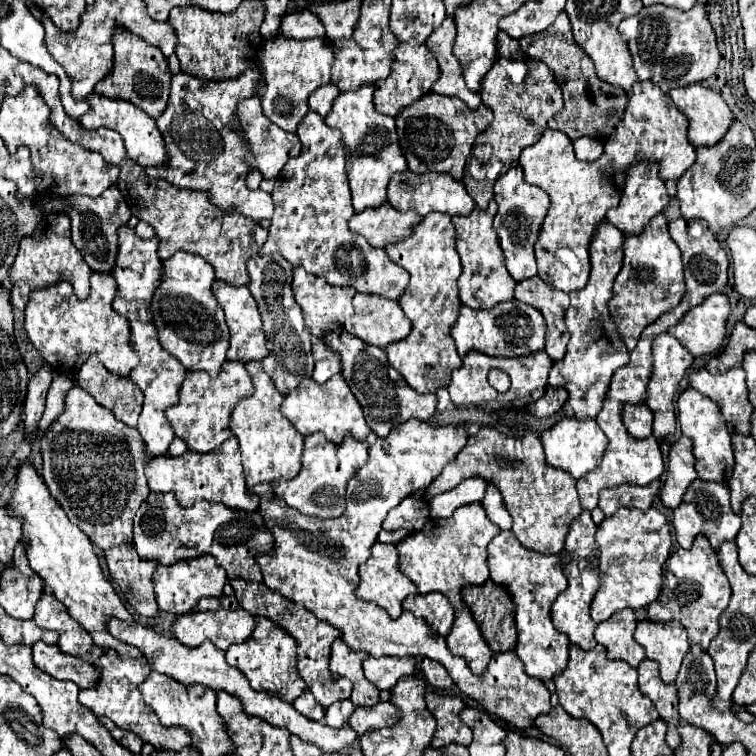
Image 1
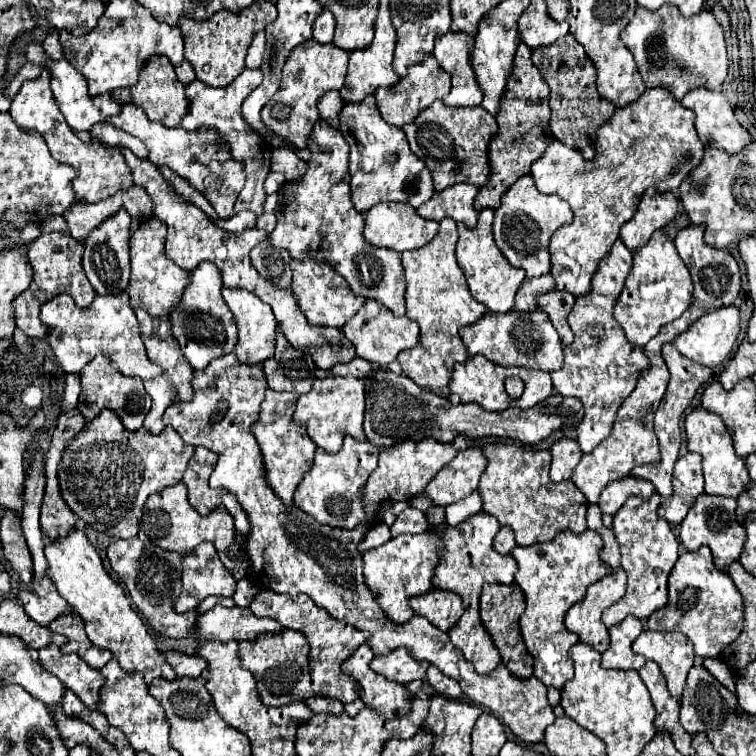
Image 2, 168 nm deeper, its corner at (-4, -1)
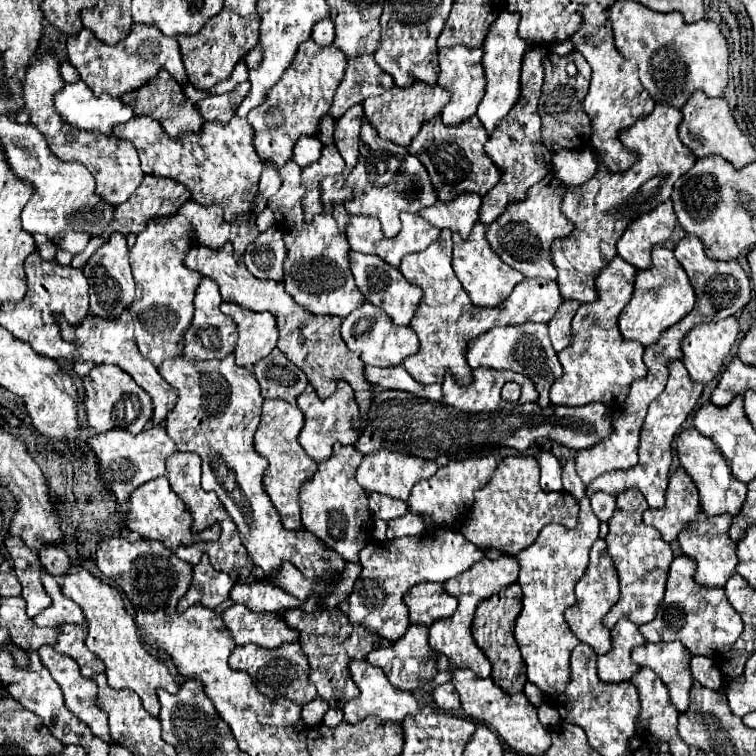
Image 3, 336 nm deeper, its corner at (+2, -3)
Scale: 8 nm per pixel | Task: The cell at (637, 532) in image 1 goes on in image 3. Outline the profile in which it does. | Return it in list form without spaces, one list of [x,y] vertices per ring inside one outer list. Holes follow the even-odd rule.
[[[625,491],[617,497],[617,509],[609,519],[609,535],[605,537],[605,541],[621,583],[621,597],[603,619],[609,629],[613,629],[619,619],[629,619],[635,625],[653,621],[657,607],[665,595],[665,581],[669,565],[673,561],[673,551],[671,545],[661,539],[661,533],[655,527],[647,527],[643,523],[641,517],[647,507],[649,505],[643,499],[641,491]]]

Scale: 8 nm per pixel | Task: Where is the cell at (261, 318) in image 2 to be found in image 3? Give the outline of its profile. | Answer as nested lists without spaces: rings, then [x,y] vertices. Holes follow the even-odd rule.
[[[227,301],[221,305],[221,311],[237,323],[239,339],[235,349],[235,363],[241,367],[257,363],[277,347],[277,325],[271,313],[253,313]]]

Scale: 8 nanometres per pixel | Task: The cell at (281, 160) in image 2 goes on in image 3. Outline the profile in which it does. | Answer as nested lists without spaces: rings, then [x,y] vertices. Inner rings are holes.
[[[287,161],[285,167],[279,169],[279,173],[283,177],[283,185],[269,199],[269,209],[275,213],[277,227],[279,231],[283,231],[283,239],[287,245],[287,259],[283,263],[285,289],[301,307],[309,309],[311,313],[337,315],[345,319],[351,311],[359,309],[365,303],[365,295],[355,287],[355,279],[349,269],[349,243],[345,239],[345,233],[339,231],[333,219],[333,205],[343,205],[347,199],[351,199],[345,193],[345,175],[321,179],[323,213],[315,215],[313,221],[305,221],[301,209],[305,185],[299,183],[301,167],[295,161]]]

